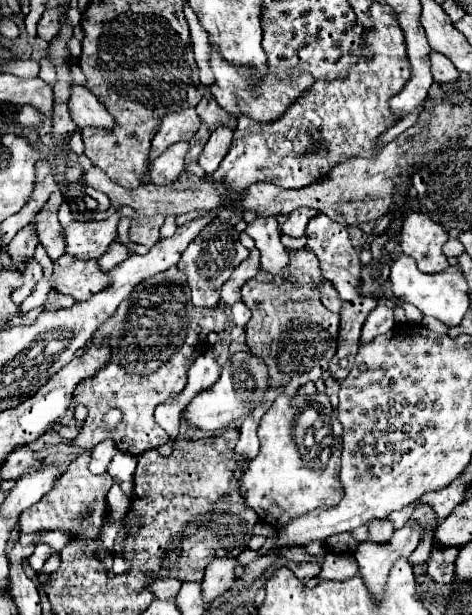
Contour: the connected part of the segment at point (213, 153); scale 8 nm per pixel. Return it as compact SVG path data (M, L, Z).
M220 125L216 127L212 133L210 133L210 139L200 155L200 161L198 165L206 171L206 173L214 173L222 161L222 157L228 153L228 147L230 147L230 141L232 141L232 129L226 127L226 125Z

